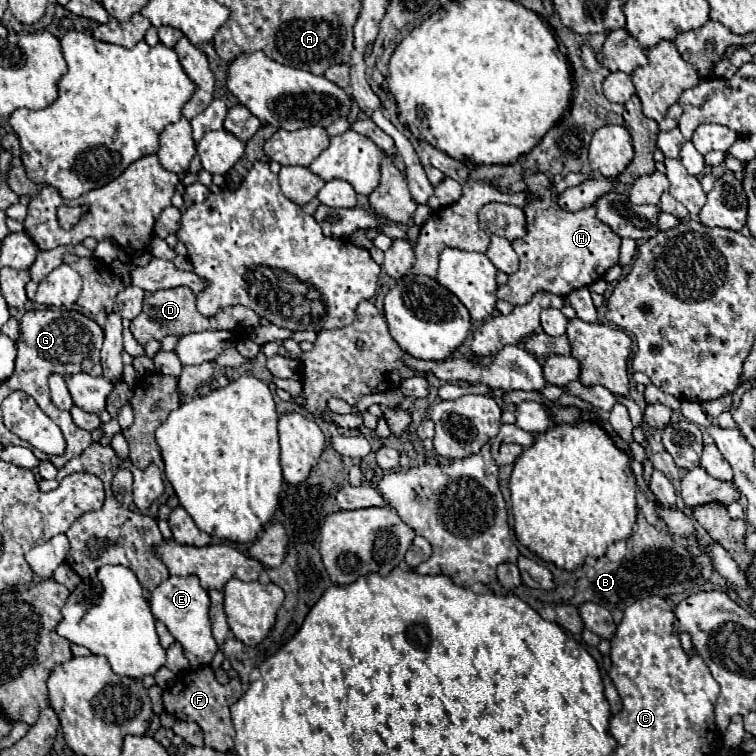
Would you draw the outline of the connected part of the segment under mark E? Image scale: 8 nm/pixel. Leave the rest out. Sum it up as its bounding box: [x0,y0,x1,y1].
[150,576,218,668]

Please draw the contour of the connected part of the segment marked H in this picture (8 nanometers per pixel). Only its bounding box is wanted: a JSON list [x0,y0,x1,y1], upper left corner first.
[496,174,620,304]

